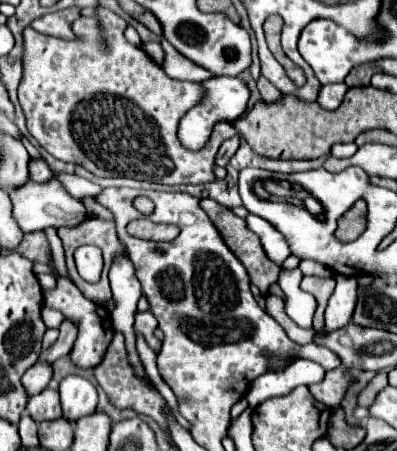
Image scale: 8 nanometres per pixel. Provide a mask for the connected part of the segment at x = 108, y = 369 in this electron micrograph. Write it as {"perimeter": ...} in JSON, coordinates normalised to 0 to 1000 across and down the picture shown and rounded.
{"perimeter":[[[290,738],[275,774],[264,778],[264,792],[254,796],[254,809],[244,809],[239,818],[239,836],[249,845],[249,854],[264,863],[264,871],[275,876],[280,894],[290,894],[300,907],[320,907],[330,902],[335,911],[355,916],[355,920],[375,920],[385,925],[406,947],[421,947],[421,933],[416,933],[416,920],[411,920],[411,907],[426,907],[416,885],[385,867],[365,845],[345,840],[335,831],[335,818],[325,814],[325,800],[320,800],[320,778],[315,778],[315,752],[305,738]]]}

